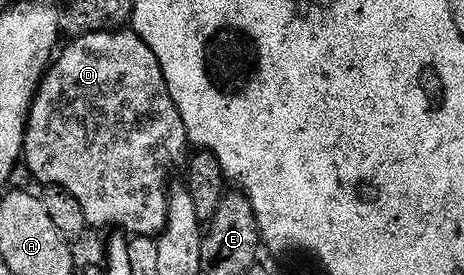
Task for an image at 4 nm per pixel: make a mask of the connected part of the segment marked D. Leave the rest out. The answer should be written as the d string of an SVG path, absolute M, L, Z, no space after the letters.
M131 28L84 34L81 38L71 39L67 44L69 46L65 50L63 47L55 55L54 61L48 67L48 73L41 80L40 87L36 89L36 95L28 113L28 126L24 130L23 165L27 167L28 173L33 179L36 180L37 178L40 181L41 187L57 186L66 192L70 192L70 196L74 196L74 200L78 200L78 204L82 208L82 216L86 216L89 227L95 228L97 226L98 229L104 230L107 226L117 226L120 229L117 231L128 236L156 238L166 228L168 195L170 187L173 185L173 183L171 184L172 173L179 166L181 169L190 157L190 143L186 124L182 124L178 104L174 104L174 96L170 96L170 88L166 84L162 64L158 64L158 56L154 56L154 52L150 52L150 48L146 48L144 41Z

